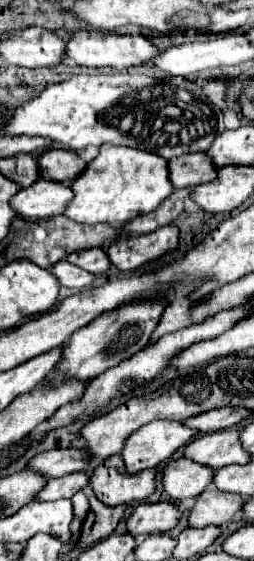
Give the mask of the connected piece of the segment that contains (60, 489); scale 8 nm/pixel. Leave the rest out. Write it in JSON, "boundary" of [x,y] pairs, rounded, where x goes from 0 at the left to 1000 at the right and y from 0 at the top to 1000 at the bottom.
{"boundary":[[[311,840],[311,843],[280,843],[264,850],[232,850],[232,854],[201,854],[169,875],[154,875],[154,893],[217,893],[217,889],[256,889],[256,886],[287,886],[303,875],[335,872],[350,865],[350,843]]]}

